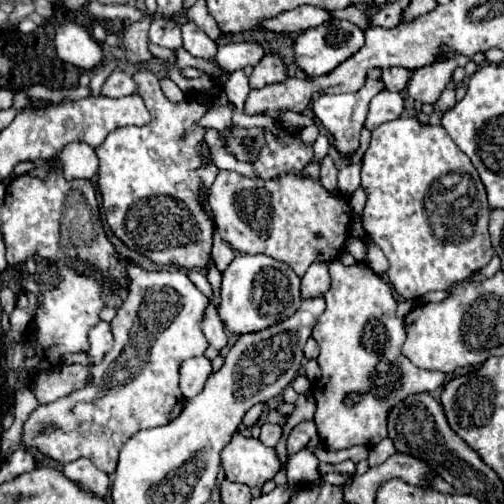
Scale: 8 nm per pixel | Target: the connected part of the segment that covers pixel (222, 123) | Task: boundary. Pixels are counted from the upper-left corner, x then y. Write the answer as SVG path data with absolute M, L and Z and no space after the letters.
M231 104L213 108L199 120L198 125L206 128L212 127L219 131L224 130L232 125L233 113Z

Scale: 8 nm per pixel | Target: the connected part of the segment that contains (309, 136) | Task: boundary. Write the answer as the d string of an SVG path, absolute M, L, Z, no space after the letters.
M311 124L307 128L301 128L297 134L299 134L299 138L301 138L303 144L313 144L317 140L317 136L319 136L319 126Z

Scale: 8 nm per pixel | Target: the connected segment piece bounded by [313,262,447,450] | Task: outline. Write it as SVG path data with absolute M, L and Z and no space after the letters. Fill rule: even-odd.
M331 262L329 274L331 274L331 286L325 292L327 306L325 306L325 312L317 320L317 326L313 328L313 338L321 346L321 354L317 362L321 366L321 376L323 376L317 380L319 386L313 388L313 396L317 400L317 412L313 420L317 426L319 438L323 440L327 450L343 450L343 448L351 448L357 444L375 446L387 436L389 408L393 408L399 400L405 400L411 394L437 390L445 382L447 374L417 368L403 356L401 346L403 346L405 326L403 326L403 320L395 316L397 302L393 298L393 288L385 280L375 276L371 268L367 268L363 262L353 264L353 266ZM381 360L387 362L389 370L377 370Z

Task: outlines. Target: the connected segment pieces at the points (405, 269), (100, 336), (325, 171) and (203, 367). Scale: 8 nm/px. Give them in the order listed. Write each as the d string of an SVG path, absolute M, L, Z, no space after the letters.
M399 116L395 120L383 122L381 126L377 126L371 132L371 142L367 152L363 154L363 162L361 162L361 186L367 192L367 204L363 208L363 228L367 232L367 236L383 250L383 254L389 260L389 282L393 284L393 288L397 290L397 294L401 294L405 300L413 300L419 298L431 290L447 290L451 284L463 282L467 278L471 278L475 272L479 272L483 266L489 264L493 252L491 240L489 240L489 232L487 232L487 224L489 224L489 204L487 204L487 194L485 194L485 186L479 178L479 174L475 172L475 166L471 164L469 156L465 152L461 152L457 148L457 144L447 136L447 132L443 132L443 126L431 126L431 124L423 124L419 122L415 116Z
M99 322L91 332L89 332L89 356L91 356L91 364L99 364L103 360L103 356L111 350L113 344L113 336L111 336L111 324L109 322Z
M325 156L321 162L321 184L323 188L327 188L329 192L339 194L339 186L337 186L337 168L331 160L331 156Z
M197 356L197 358L191 358L191 360L185 360L183 366L181 366L181 392L185 398L193 398L197 396L207 378L211 376L213 372L213 366L211 366L211 360L205 358L205 356Z

